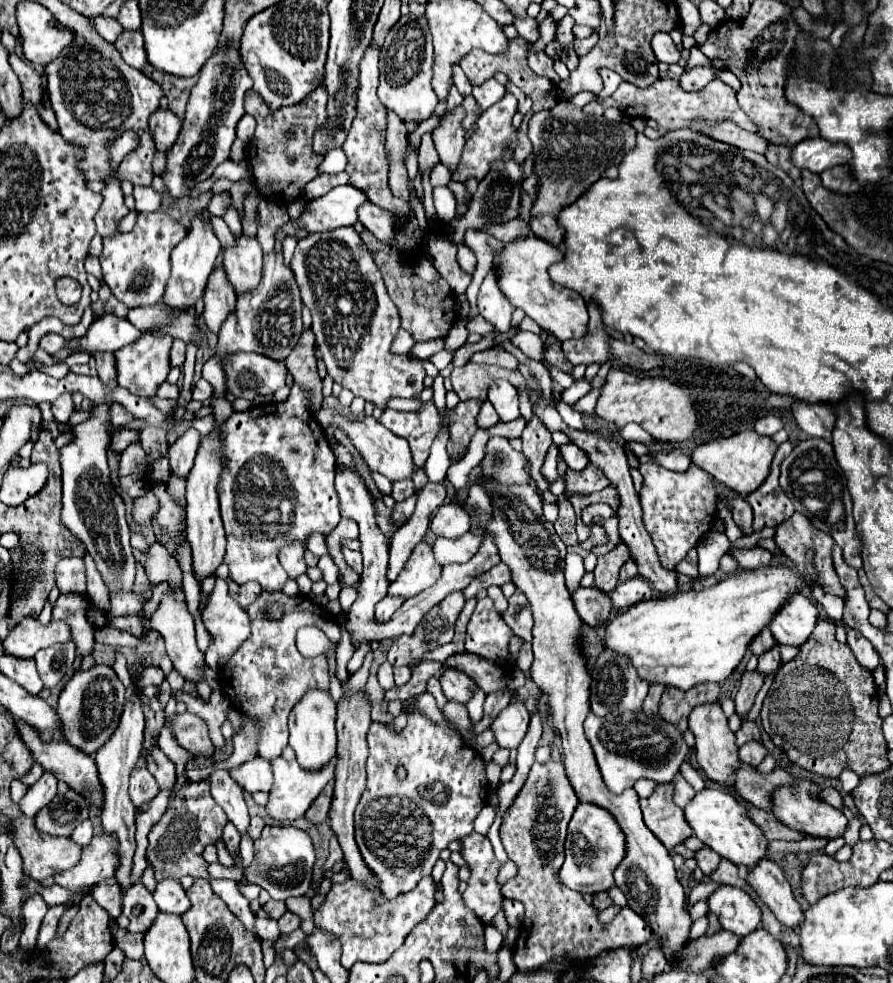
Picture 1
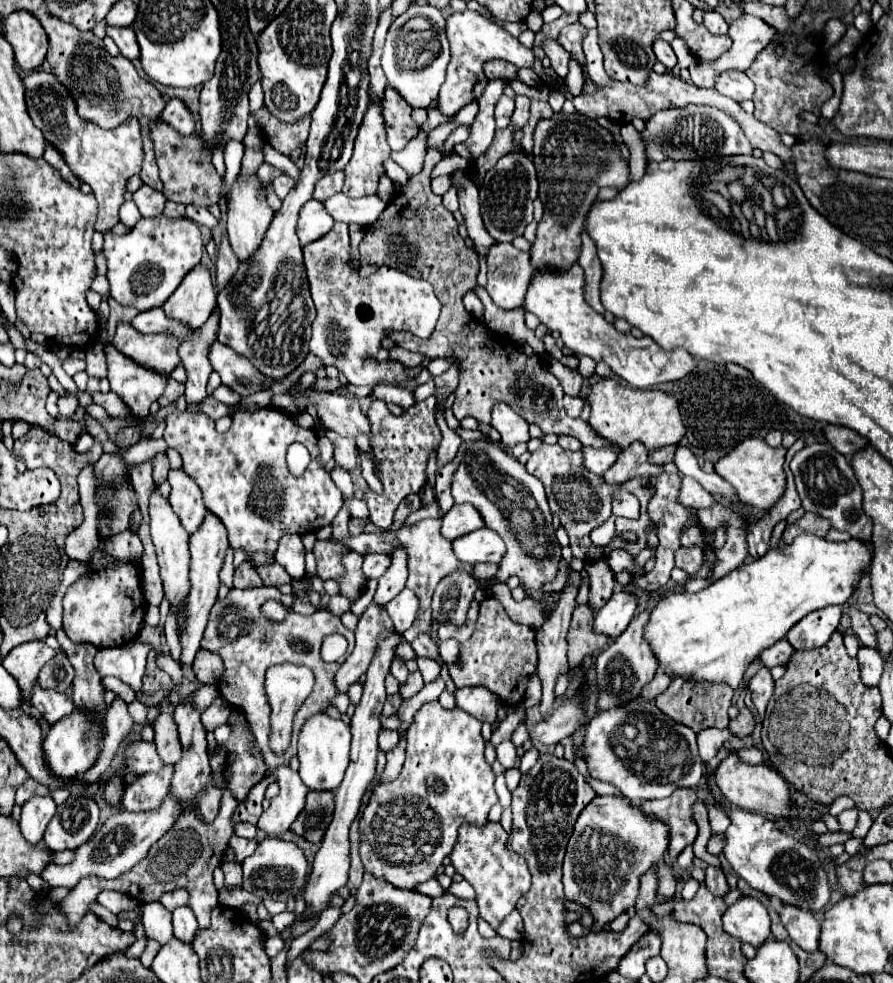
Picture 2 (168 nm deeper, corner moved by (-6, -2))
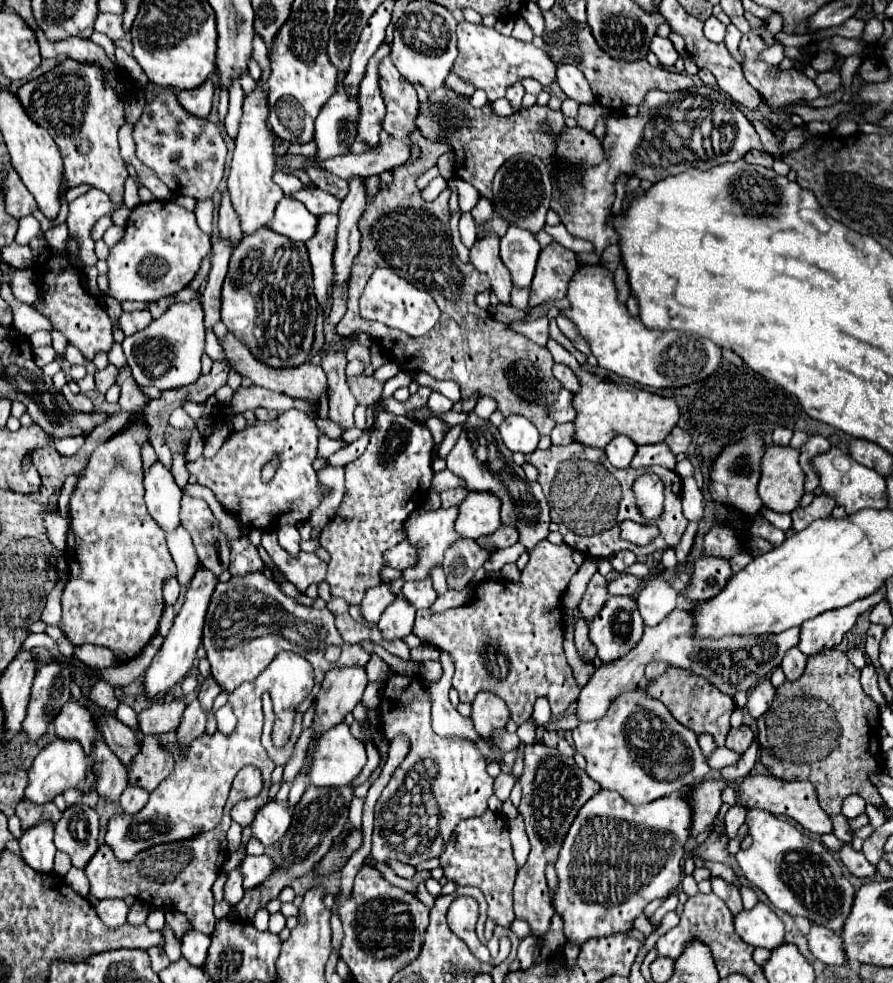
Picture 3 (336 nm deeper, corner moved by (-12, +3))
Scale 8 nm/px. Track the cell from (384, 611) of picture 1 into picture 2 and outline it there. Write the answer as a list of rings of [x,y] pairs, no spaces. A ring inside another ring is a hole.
[[[403,590],[401,594],[397,594],[387,606],[385,606],[389,618],[395,624],[395,630],[399,634],[403,634],[407,628],[411,628],[415,614],[417,614],[417,596],[411,590]]]

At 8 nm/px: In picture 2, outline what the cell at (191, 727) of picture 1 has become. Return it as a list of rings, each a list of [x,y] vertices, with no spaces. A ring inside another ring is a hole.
[[[161,712],[153,722],[153,726],[155,726],[155,746],[157,746],[157,752],[161,754],[161,760],[165,764],[177,764],[183,754],[183,744],[179,740],[173,714]]]

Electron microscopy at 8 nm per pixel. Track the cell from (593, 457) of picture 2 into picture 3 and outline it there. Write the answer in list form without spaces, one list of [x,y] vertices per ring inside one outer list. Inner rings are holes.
[[[619,435],[619,437],[615,437],[615,441],[611,441],[611,445],[605,447],[605,451],[607,451],[607,459],[613,467],[629,469],[631,459],[637,453],[637,445],[629,437]]]

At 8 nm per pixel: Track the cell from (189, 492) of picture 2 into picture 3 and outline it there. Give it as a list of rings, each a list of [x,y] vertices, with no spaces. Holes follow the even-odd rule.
[[[187,497],[181,499],[181,525],[191,533],[199,563],[215,575],[221,575],[229,567],[229,543],[223,535],[219,521],[211,513],[203,499]]]

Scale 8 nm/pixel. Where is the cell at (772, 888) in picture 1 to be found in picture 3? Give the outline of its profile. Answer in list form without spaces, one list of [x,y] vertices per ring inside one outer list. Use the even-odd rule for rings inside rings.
[[[811,925],[811,933],[807,935],[811,953],[825,965],[845,965],[845,949],[843,939],[831,929],[823,929],[821,925]]]

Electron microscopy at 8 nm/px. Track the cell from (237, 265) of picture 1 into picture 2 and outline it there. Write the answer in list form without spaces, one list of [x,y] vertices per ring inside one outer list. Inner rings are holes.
[[[251,176],[247,180],[235,180],[233,188],[227,194],[229,200],[229,210],[227,210],[227,232],[229,232],[229,242],[233,252],[237,254],[239,262],[249,260],[261,246],[265,232],[273,220],[273,210],[269,208],[269,204],[265,202],[265,186],[259,182],[257,176]]]

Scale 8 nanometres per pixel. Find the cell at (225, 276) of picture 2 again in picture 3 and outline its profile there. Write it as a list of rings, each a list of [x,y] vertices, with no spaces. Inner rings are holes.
[[[227,191],[221,193],[221,205],[219,205],[219,233],[221,237],[227,237],[233,245],[239,243],[239,237],[243,237],[239,227],[239,215],[235,213],[231,205],[231,197]]]

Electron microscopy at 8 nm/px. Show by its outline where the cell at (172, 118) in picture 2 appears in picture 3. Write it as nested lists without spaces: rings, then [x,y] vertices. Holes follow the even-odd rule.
[[[207,79],[203,85],[199,85],[199,89],[191,89],[191,93],[177,93],[177,97],[189,113],[195,113],[197,117],[207,117],[213,103],[213,91],[215,81]]]

